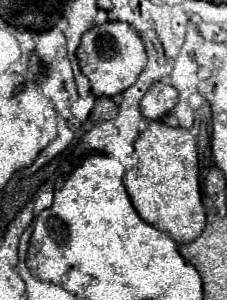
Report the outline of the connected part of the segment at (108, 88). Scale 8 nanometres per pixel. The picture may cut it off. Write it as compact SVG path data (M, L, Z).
M106 20L100 26L92 24L92 28L84 32L76 56L80 72L90 80L94 96L114 96L116 92L126 90L138 80L140 72L146 66L146 52L140 36L132 30L130 24L120 20L118 22Z

